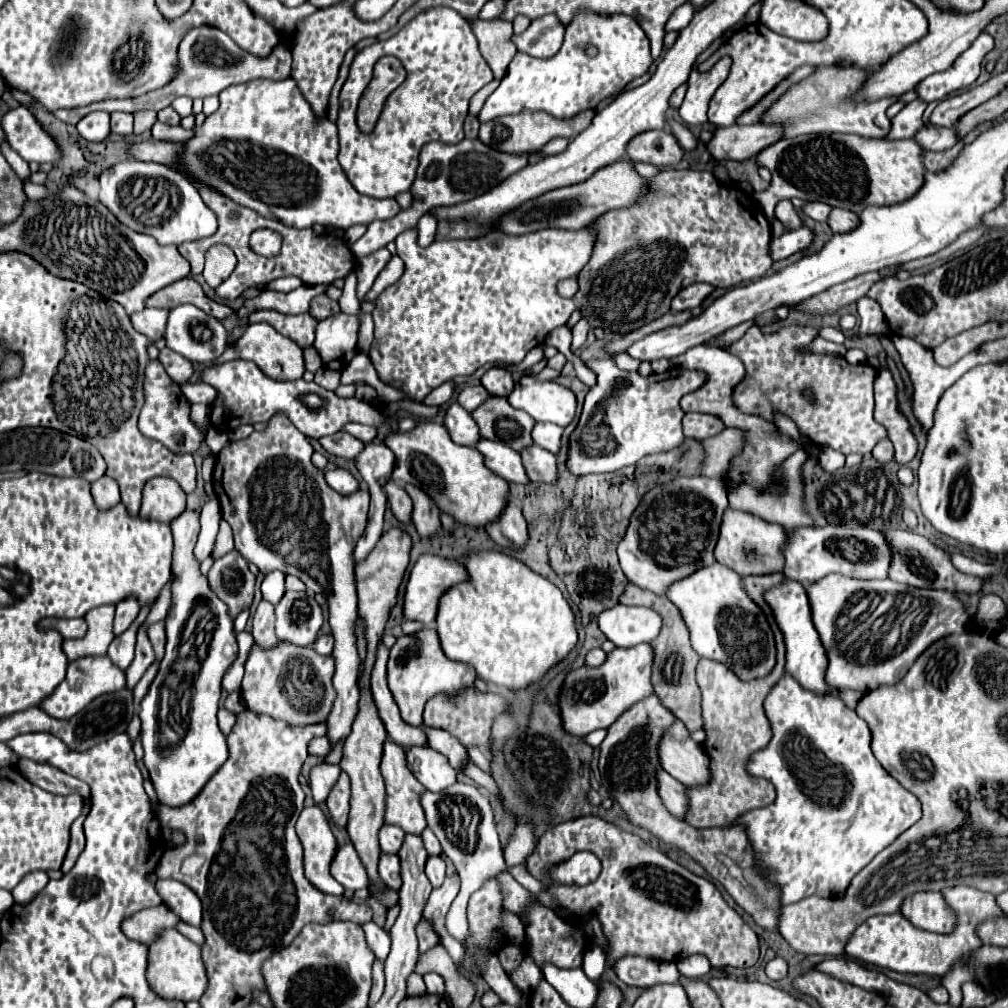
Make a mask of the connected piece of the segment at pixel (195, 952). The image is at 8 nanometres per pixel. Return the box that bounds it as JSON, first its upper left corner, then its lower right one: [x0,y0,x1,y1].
[147,928,207,1000]

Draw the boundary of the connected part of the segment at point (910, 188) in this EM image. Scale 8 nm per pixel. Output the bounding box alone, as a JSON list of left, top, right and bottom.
[741,134,925,222]

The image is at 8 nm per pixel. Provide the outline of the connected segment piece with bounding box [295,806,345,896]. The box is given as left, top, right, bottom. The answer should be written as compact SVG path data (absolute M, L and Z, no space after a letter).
M319 806L303 808L297 820L297 836L303 844L305 878L313 888L327 892L331 896L343 894L343 886L333 880L329 866L337 850L337 840L329 828L329 820Z

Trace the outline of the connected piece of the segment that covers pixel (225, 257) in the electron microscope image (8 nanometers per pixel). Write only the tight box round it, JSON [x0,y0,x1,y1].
[203,244,237,286]

